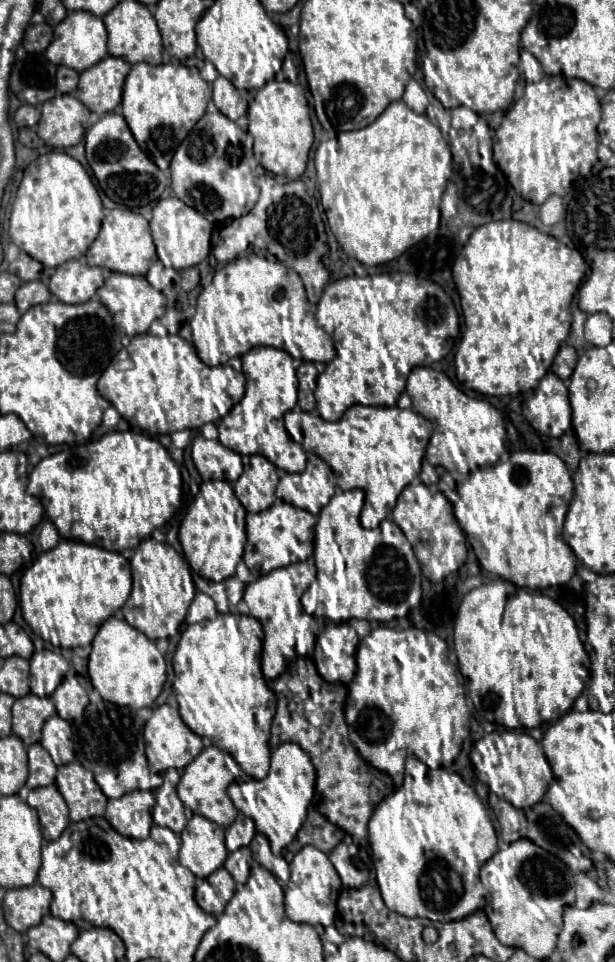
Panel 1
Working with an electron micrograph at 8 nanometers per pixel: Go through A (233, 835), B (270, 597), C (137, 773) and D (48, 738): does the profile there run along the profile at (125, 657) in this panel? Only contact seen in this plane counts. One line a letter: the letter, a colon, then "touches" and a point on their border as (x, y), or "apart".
A: apart
B: apart
C: touches (121, 705)
D: apart

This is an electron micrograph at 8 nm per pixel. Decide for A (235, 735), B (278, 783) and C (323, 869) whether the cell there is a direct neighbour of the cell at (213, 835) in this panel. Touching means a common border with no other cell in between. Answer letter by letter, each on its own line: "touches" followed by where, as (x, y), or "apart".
A: apart
B: apart
C: apart

